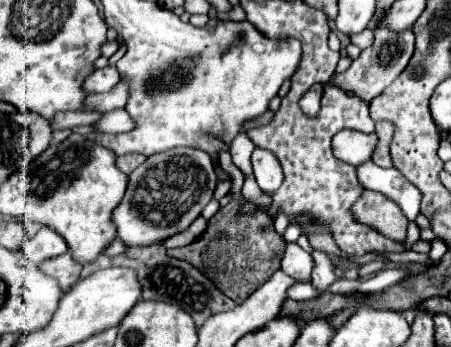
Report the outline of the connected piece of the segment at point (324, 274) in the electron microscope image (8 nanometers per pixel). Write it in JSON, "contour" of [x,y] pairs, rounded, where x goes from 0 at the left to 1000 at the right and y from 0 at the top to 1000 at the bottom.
{"contour":[[[692,726],[692,744],[696,744],[696,755],[701,755],[701,767],[696,767],[696,778],[692,778],[692,824],[710,841],[710,847],[718,847],[723,836],[727,836],[727,824],[745,807],[741,801],[741,790],[736,790],[736,778],[741,778],[741,761],[736,761],[736,749],[718,732],[718,726]]]}

